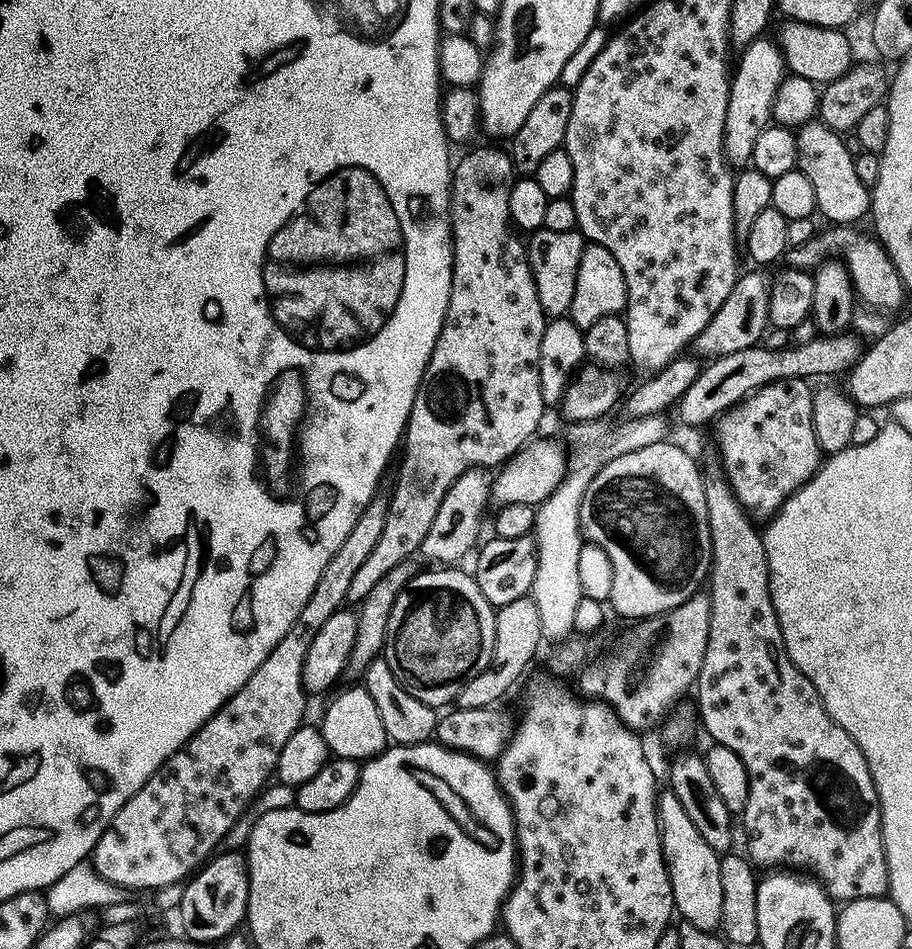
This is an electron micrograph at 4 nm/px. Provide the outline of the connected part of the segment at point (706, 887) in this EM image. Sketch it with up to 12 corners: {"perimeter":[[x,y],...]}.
{"perimeter":[[658,796],[673,909],[722,906],[721,853]]}

